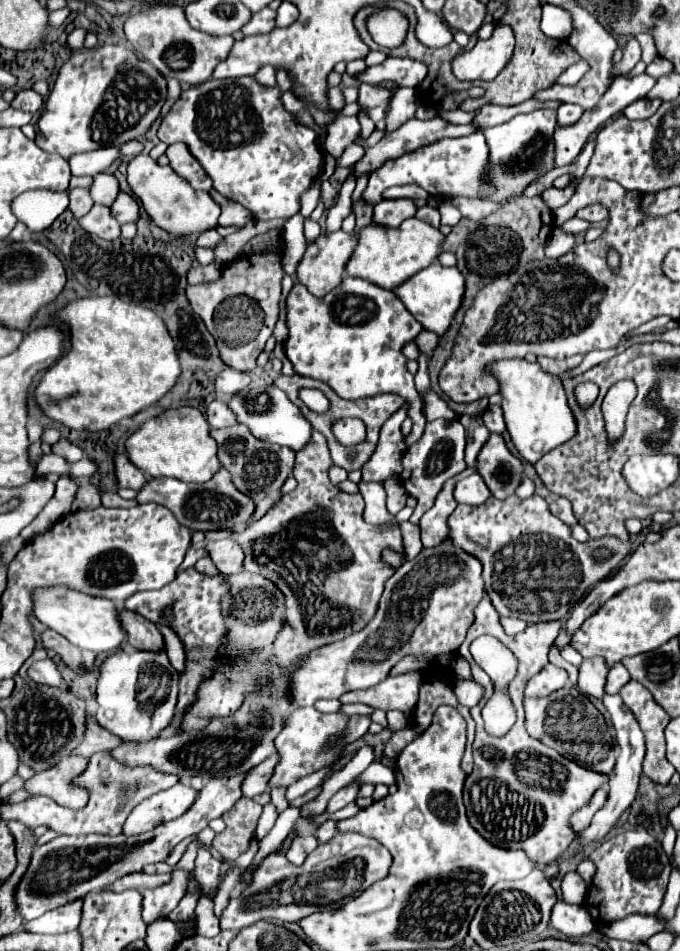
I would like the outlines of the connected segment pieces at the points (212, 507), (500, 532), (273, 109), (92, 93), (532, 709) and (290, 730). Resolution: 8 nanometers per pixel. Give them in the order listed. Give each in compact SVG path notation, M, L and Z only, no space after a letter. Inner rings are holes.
M220 469L216 477L212 477L206 483L184 483L178 479L150 479L138 491L136 501L138 503L160 503L168 507L176 515L176 519L192 531L228 529L236 525L238 521L248 521L256 509L254 501L236 489L236 485L232 483L232 477L224 469Z
M512 495L504 501L490 497L478 507L458 505L448 517L448 527L452 545L480 559L486 593L494 609L526 623L566 619L582 595L612 575L632 551L632 541L616 539L616 535L590 539L588 543L572 539L570 527L550 513L540 495L530 499ZM606 545L614 549L614 557L606 563L596 563L592 551Z
M254 77L208 79L198 87L186 89L174 103L172 111L164 117L158 129L158 139L166 145L178 141L186 143L190 153L212 177L214 189L226 199L242 203L256 219L264 221L274 217L292 217L298 213L300 195L318 179L324 159L324 151L318 145L318 135L310 127L300 125L294 115L284 109L280 87L268 89Z
M98 45L78 51L60 69L38 119L36 143L66 161L76 153L122 145L148 131L166 97L166 79L160 71L124 45Z
M564 687L542 699L526 697L524 709L526 709L526 729L534 739L556 749L566 759L572 759L586 769L598 773L612 773L616 757L612 751L612 737L608 733L608 725L602 713L576 687L572 689Z
M302 707L294 709L290 717L284 719L284 727L280 735L274 739L274 745L278 749L278 765L274 767L274 773L270 777L270 787L290 787L298 779L320 771L324 767L330 767L330 763L338 761L344 755L344 745L342 743L342 733L348 727L350 717L346 713L320 713L314 707Z

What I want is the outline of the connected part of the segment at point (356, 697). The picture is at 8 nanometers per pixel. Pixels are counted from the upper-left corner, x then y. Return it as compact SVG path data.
M420 671L386 677L382 683L362 691L348 691L340 697L342 703L366 703L370 707L390 711L410 711L416 705L420 691Z

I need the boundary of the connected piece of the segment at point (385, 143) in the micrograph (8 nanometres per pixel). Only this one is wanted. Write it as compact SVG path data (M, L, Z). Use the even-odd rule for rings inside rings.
M434 117L434 119L428 119L428 121L418 121L418 119L408 119L408 123L404 123L400 129L388 133L380 143L376 143L374 147L368 147L366 149L366 155L352 167L352 175L360 177L360 175L366 175L366 173L372 173L376 171L378 167L382 167L388 159L396 159L408 151L414 151L416 147L424 147L428 143L436 143L444 137L464 137L464 135L470 135L474 133L476 127L472 123L468 125L452 125L440 117Z

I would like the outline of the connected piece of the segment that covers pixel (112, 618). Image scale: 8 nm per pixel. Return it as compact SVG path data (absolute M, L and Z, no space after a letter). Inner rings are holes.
M50 587L50 589L38 589L34 593L34 603L36 603L34 607L36 619L42 621L46 627L64 635L72 645L80 649L108 655L118 651L120 645L126 641L126 631L120 623L120 609L116 607L114 601L84 595L68 587Z

